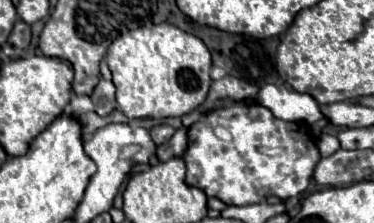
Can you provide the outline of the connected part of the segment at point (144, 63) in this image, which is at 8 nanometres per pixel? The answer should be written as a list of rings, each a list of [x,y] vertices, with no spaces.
[[[168,22],[118,36],[106,52],[106,62],[116,86],[118,106],[128,118],[184,116],[204,102],[212,84],[212,56],[206,44]]]

